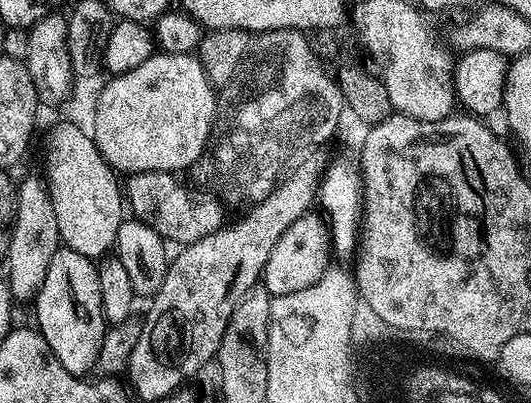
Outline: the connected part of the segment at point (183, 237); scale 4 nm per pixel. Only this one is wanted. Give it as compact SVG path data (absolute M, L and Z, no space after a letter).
M143 171L142 173L130 173L128 174L127 180L123 185L123 192L124 192L124 200L127 202L127 209L128 212L132 214L136 220L142 221L143 223L147 223L147 227L151 227L158 233L159 236L164 237L166 242L173 243L173 241L178 241L178 246L184 247L186 245L193 245L199 239L203 239L207 235L211 235L215 231L219 231L223 226L226 224L227 219L225 219L225 209L226 206L222 204L220 200L214 194L208 191L200 191L201 193L196 193L193 189L188 189L187 186L184 185L183 182L180 181L180 176L174 175L172 173L164 173L163 171Z

